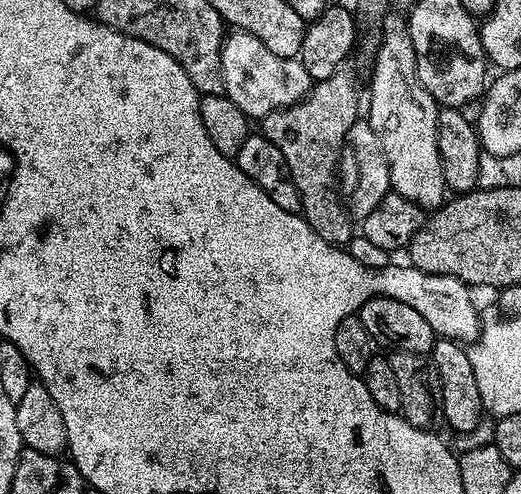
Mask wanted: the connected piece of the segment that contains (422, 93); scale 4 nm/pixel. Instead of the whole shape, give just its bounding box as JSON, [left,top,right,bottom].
[367,16,447,209]

